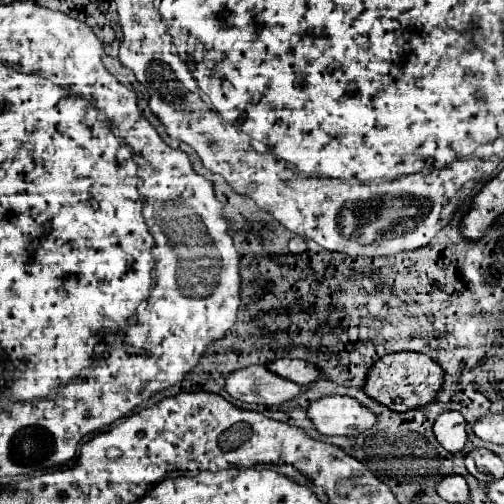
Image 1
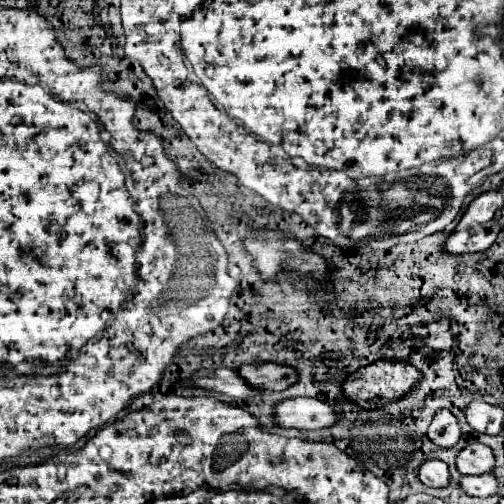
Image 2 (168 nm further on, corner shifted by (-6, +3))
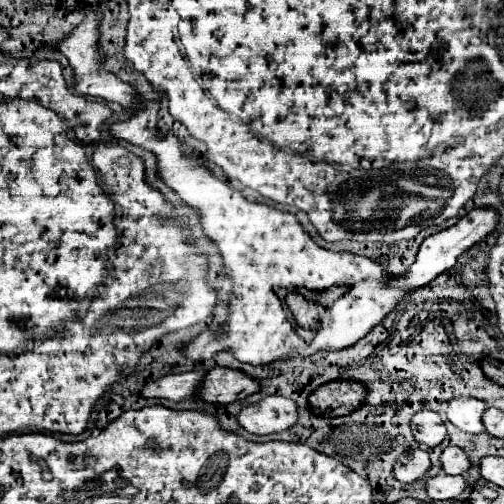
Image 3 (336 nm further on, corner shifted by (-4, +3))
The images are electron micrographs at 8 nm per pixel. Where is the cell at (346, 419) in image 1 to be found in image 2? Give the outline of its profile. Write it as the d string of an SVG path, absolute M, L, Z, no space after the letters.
M289 397L279 401L273 409L275 425L285 429L325 429L335 423L335 417L329 403L311 397Z

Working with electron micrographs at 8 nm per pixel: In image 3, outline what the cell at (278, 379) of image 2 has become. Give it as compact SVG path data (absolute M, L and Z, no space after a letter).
M213 367L209 369L209 377L205 377L205 389L201 389L201 399L209 403L233 403L259 393L261 385L257 379L249 377L239 369L229 367Z

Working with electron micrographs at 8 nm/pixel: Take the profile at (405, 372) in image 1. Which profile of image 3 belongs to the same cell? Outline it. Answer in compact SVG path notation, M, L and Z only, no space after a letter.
M337 379L321 385L311 397L309 405L317 415L339 417L349 415L363 405L367 397L367 385L361 381Z

